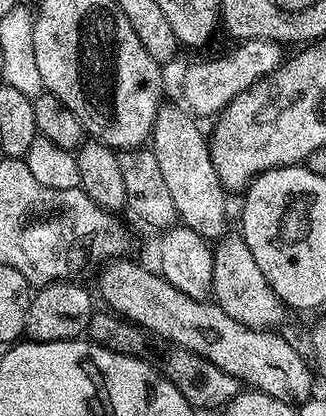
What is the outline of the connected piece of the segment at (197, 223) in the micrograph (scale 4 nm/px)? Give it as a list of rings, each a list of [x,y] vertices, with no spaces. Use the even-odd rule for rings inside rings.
[[[169,103],[162,104],[151,134],[151,148],[155,159],[159,159],[159,171],[175,203],[180,224],[195,231],[200,237],[220,239],[226,236],[228,229],[225,228],[229,225],[229,201],[225,198],[227,190],[215,171],[206,134],[204,137],[200,127],[192,121],[194,118],[184,108],[181,109]]]

